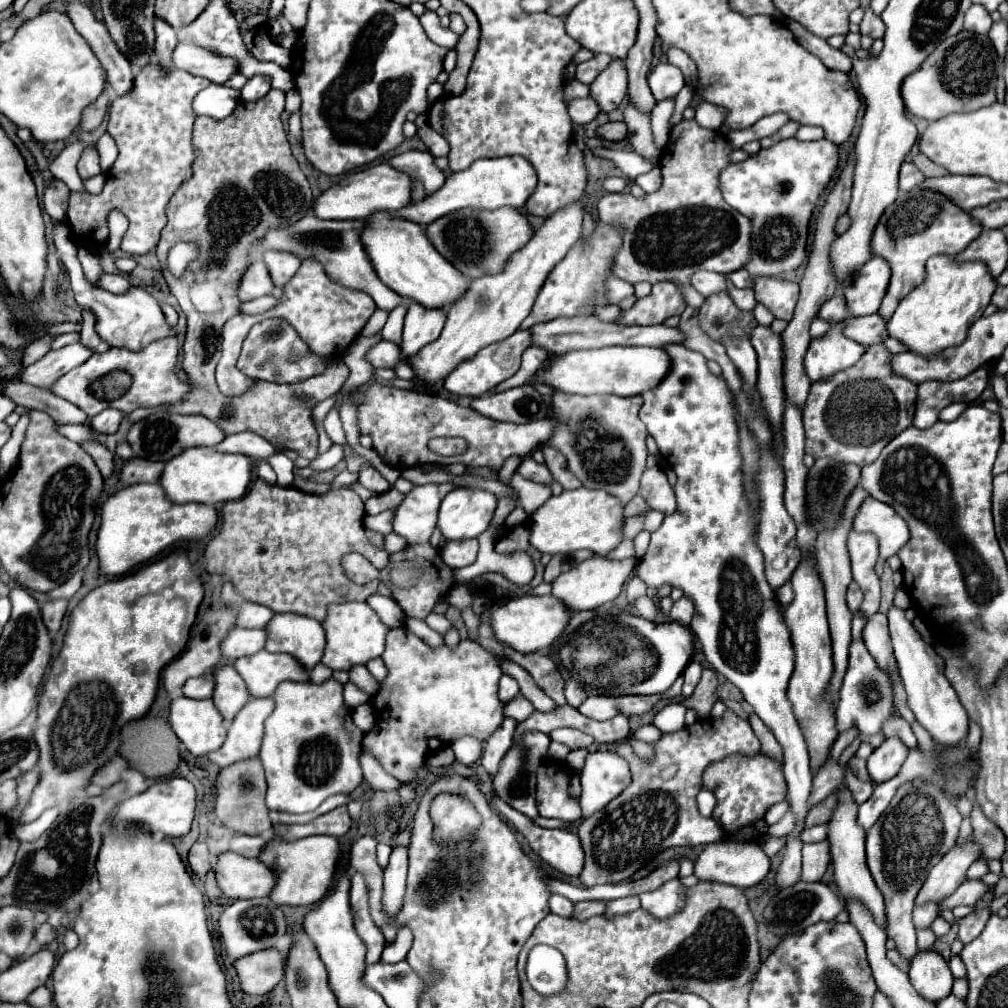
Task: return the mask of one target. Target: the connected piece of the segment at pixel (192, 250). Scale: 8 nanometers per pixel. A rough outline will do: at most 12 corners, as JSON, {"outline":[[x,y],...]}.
{"outline":[[177,244],[169,252],[169,270],[183,274],[193,258],[197,244]]}

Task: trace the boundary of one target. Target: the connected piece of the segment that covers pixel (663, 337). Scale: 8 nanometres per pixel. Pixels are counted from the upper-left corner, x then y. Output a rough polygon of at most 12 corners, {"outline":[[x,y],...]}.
{"outline":[[595,316],[531,328],[549,354],[603,346],[683,344],[665,324],[619,326]]}

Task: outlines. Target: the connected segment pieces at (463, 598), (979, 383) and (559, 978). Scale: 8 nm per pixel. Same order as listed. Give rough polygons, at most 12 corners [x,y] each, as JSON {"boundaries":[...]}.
{"boundaries":[[[463,584],[451,588],[447,602],[457,610],[471,608],[471,590]],[[977,368],[957,382],[917,388],[915,428],[937,422],[951,402],[979,400],[989,370]],[[535,946],[529,984],[539,994],[565,988],[565,960],[551,946]]]}

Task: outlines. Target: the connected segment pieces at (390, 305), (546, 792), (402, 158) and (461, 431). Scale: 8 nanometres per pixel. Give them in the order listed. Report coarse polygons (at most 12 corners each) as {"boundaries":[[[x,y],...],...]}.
{"boundaries":[[[313,214],[255,244],[317,258],[333,278],[391,312],[405,300],[375,274],[363,220]],[[543,762],[537,810],[543,818],[573,822],[579,802],[565,794],[567,764]],[[427,150],[401,152],[389,164],[413,178],[413,200],[445,182]],[[373,382],[359,430],[393,468],[453,464],[435,436],[471,444],[501,470],[553,434],[555,420],[495,422],[469,406]]]}

